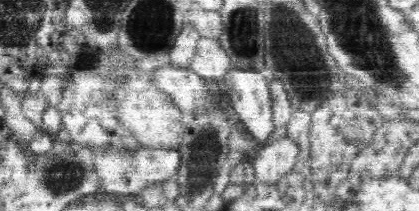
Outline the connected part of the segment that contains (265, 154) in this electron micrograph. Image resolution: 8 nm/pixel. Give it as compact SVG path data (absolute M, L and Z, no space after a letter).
M289 137L269 141L259 146L251 159L254 168L252 180L276 183L293 170L298 159L299 147Z

